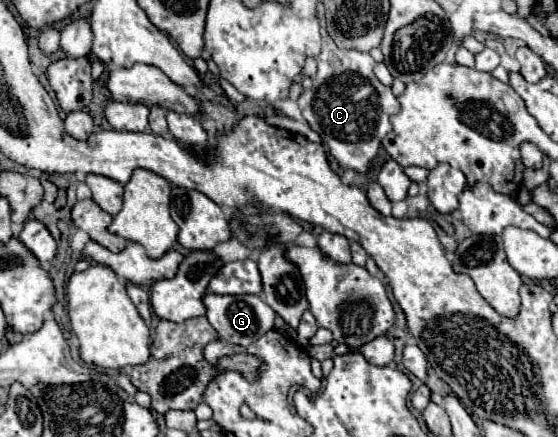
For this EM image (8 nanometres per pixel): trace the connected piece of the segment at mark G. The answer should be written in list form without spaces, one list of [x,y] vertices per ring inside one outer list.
[[[207,294],[203,298],[203,304],[207,308],[207,320],[217,330],[217,334],[239,346],[249,346],[257,342],[265,332],[273,328],[275,312],[271,306],[265,304],[265,300],[257,294],[241,294],[241,296],[219,296],[219,294]]]

